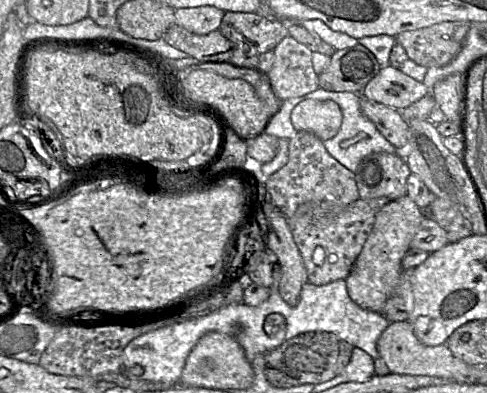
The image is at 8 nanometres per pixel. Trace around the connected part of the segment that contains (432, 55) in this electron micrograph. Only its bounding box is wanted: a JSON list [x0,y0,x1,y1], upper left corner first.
[395,21,471,68]

